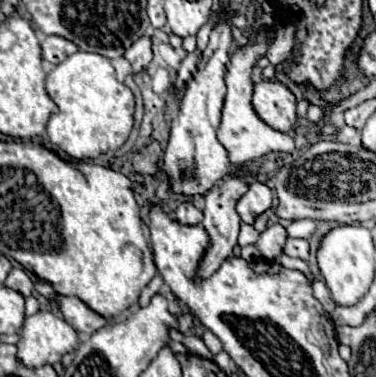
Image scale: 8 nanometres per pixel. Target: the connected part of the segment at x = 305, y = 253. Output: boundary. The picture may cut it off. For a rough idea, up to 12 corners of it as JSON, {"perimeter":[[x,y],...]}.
{"perimeter":[[288,237],[283,253],[304,260],[309,256],[305,239]]}

